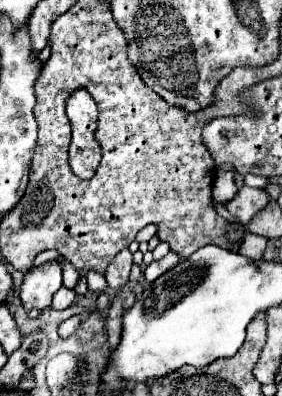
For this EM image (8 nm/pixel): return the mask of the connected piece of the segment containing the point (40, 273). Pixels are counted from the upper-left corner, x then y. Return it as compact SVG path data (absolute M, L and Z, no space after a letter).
M58 261L42 263L32 273L24 275L24 283L20 287L20 299L26 311L44 309L50 305L52 295L62 287L62 271Z

